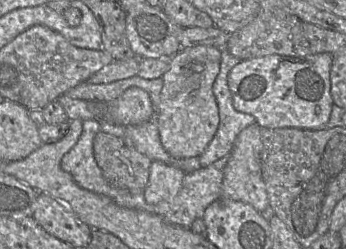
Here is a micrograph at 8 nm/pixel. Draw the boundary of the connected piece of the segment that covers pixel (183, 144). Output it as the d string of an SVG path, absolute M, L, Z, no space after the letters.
M194 46L180 50L170 60L169 70L162 76L164 85L159 104L158 128L162 145L175 158L200 157L214 138L219 126L219 110L213 84L220 71L221 49L214 46Z

